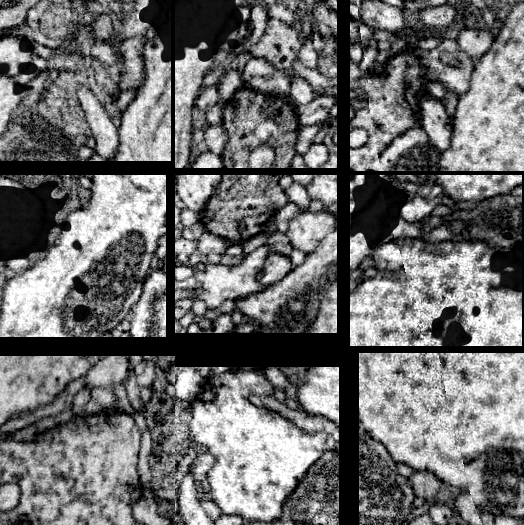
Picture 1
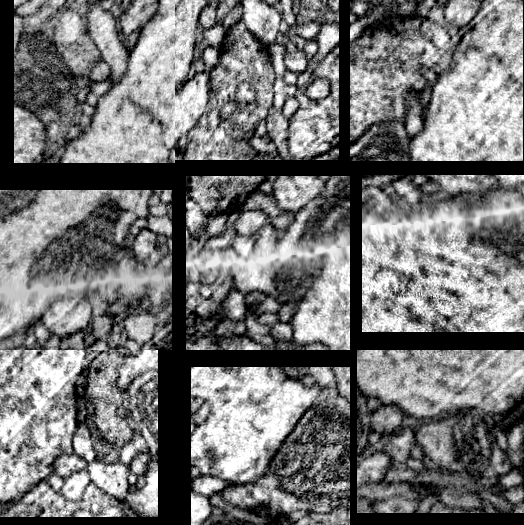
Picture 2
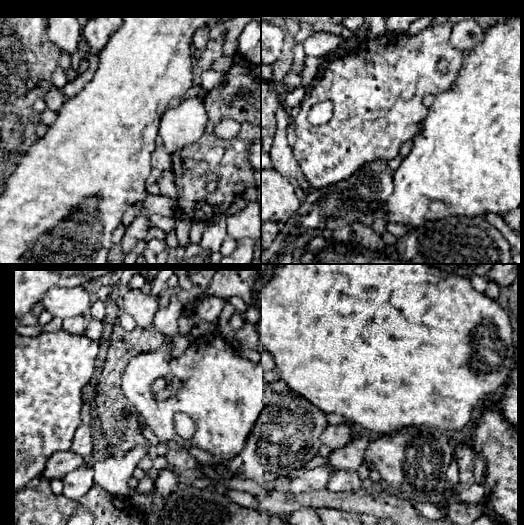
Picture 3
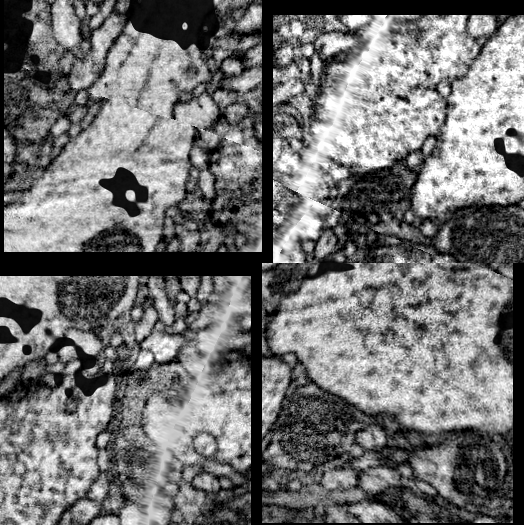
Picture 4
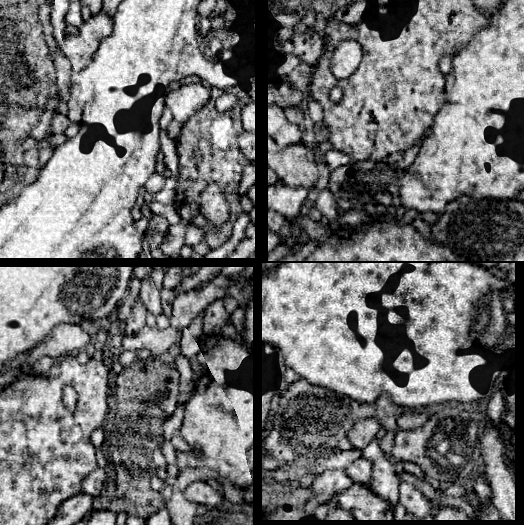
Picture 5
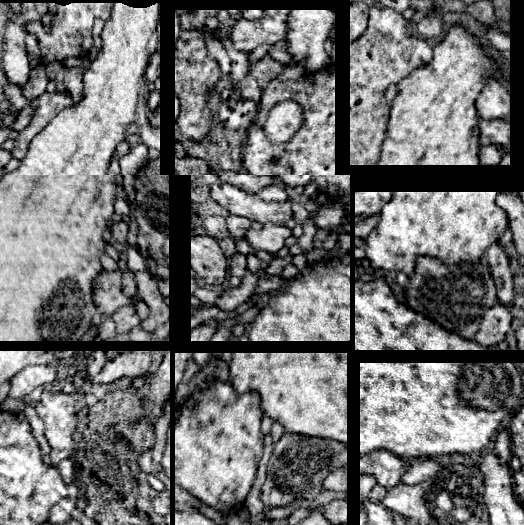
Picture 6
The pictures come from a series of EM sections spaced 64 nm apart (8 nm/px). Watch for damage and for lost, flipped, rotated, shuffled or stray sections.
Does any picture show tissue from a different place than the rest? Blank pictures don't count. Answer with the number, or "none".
none

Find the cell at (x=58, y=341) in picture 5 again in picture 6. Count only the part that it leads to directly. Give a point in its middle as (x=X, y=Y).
(x=28, y=379)

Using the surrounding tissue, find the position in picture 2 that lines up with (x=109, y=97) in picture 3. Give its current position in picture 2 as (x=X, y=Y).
(x=141, y=85)

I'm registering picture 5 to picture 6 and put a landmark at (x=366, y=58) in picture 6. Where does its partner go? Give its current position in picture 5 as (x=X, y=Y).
(x=420, y=21)

